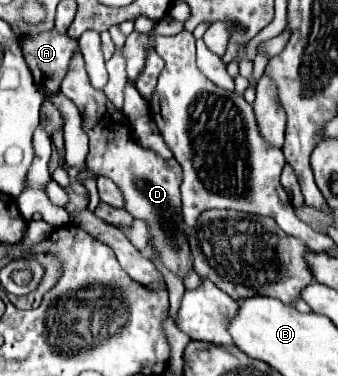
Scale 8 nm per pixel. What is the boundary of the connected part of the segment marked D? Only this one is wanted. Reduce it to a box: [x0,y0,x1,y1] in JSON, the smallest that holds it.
[60,55,192,277]

